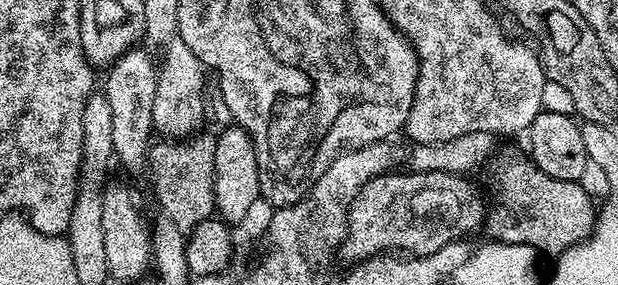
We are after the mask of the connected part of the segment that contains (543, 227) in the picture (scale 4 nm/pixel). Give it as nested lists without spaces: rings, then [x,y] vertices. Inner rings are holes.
[[[526,154],[507,155],[504,159],[496,158],[495,163],[495,212],[488,214],[485,227],[491,230],[490,238],[497,243],[533,246],[539,253],[558,257],[569,250],[575,243],[581,243],[595,230],[597,203],[579,181],[557,181],[549,173],[541,173],[537,165]]]

